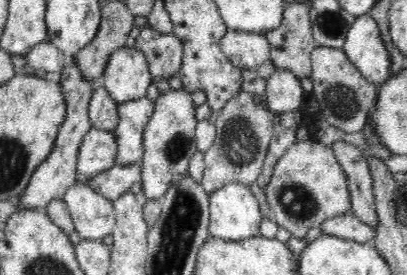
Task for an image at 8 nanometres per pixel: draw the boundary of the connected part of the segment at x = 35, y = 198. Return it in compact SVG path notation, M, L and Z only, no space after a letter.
M69 60L63 68L60 77L60 88L67 103L67 115L63 120L62 126L57 132L54 148L51 149L47 159L42 161L30 177L24 192L18 196L18 204L16 209L44 209L46 205L53 199L64 199L65 192L80 177L76 170L76 161L79 148L81 147L83 138L92 128L89 119L89 100L94 92L95 83L87 81L72 60Z

